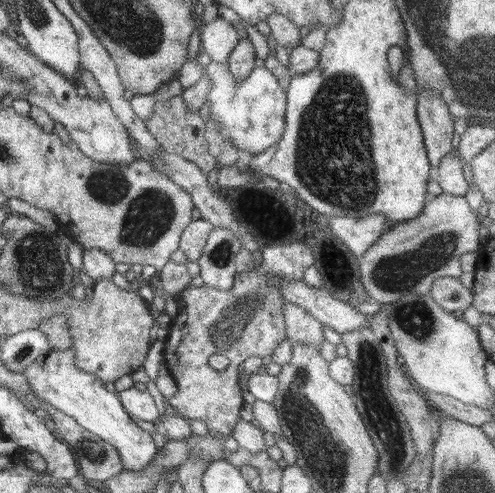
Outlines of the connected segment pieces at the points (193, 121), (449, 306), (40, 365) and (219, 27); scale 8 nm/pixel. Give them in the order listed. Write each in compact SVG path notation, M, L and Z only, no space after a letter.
M181 95L174 96L170 101L154 103L154 114L145 121L148 132L154 135L158 144L169 153L179 154L182 158L194 162L198 168L208 175L216 168L217 160L210 154L205 137L205 122L197 112L187 109L184 98Z
M442 277L431 286L431 297L448 312L465 311L473 303L472 291L466 289L460 279Z
M74 349L55 350L39 356L24 367L21 373L26 377L33 393L43 402L75 418L82 428L114 446L124 464L124 471L146 470L154 462L158 448L152 436L132 421L132 417L122 406L118 393L110 392L99 378L75 365Z
M221 17L210 23L201 24L201 43L211 61L227 65L230 53L238 44L239 34L232 24Z

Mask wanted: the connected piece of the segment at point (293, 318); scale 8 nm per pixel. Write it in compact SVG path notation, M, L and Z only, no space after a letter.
M283 299L287 338L292 343L299 342L321 347L324 342L323 324L318 322L307 310Z

